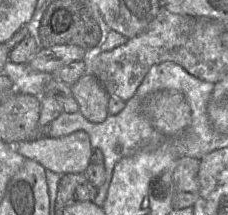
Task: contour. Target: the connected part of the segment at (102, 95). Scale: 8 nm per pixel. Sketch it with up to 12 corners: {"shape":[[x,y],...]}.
{"shape":[[92,75],[70,86],[88,121],[109,116],[110,95]]}

